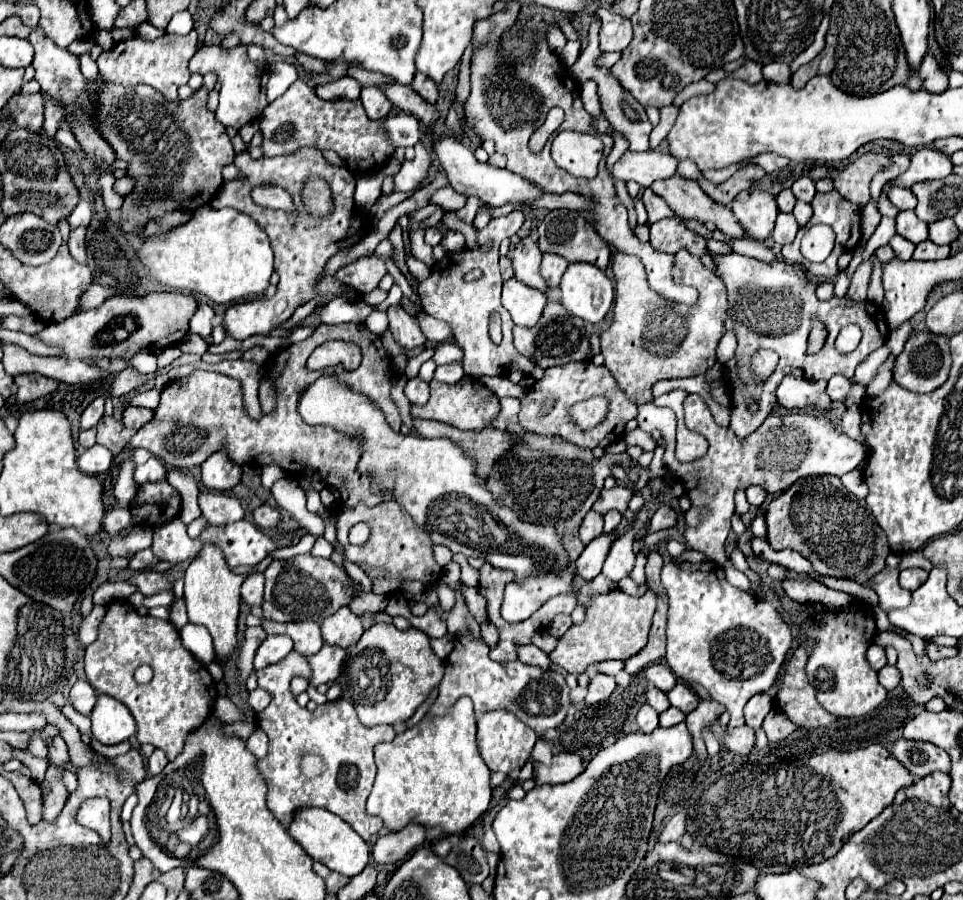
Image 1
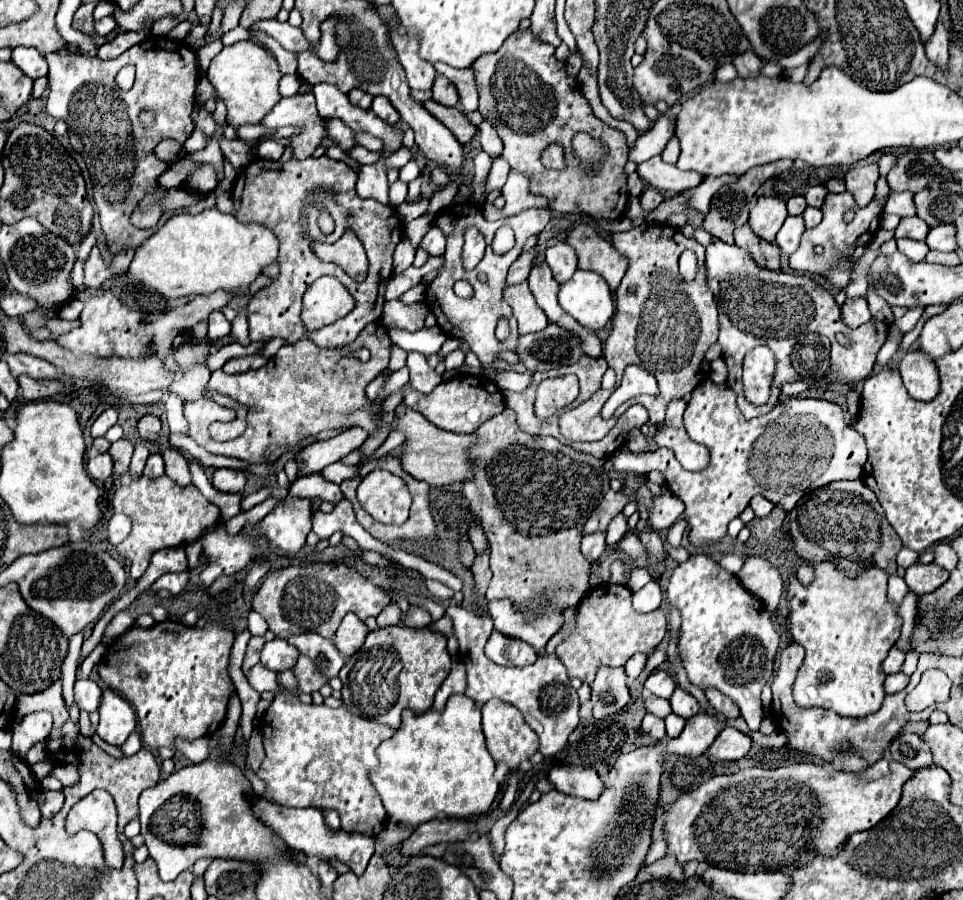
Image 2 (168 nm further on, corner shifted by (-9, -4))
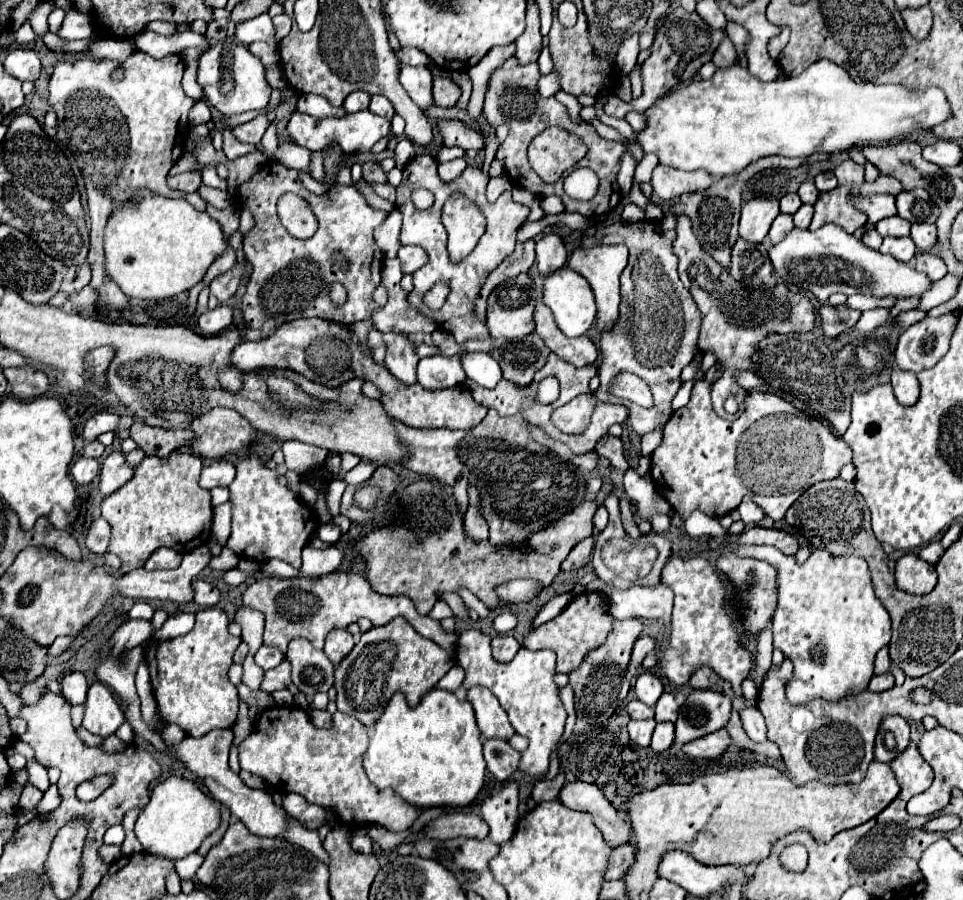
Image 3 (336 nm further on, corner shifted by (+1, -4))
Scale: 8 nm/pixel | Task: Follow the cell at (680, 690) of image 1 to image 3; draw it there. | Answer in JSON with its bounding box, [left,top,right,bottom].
[654,694,678,722]

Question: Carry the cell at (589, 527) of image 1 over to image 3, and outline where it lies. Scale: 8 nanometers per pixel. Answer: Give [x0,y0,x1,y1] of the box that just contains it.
[562,538,594,570]

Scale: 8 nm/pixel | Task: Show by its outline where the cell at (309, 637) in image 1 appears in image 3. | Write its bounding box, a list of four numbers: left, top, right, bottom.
[286,638,334,696]

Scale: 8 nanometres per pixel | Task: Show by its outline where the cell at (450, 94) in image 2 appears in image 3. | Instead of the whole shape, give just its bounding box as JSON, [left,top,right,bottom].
[434,78,462,108]

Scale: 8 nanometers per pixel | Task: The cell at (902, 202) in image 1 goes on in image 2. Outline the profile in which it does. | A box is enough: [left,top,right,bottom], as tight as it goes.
[884,192,916,216]

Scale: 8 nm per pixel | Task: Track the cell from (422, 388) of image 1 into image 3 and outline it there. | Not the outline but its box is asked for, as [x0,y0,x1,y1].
[384,334,418,384]

